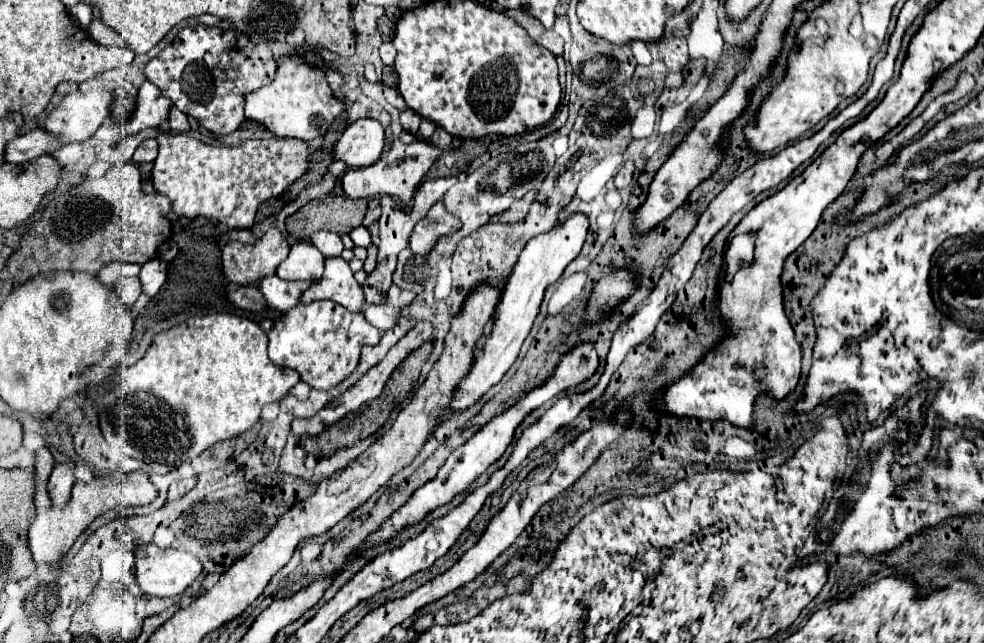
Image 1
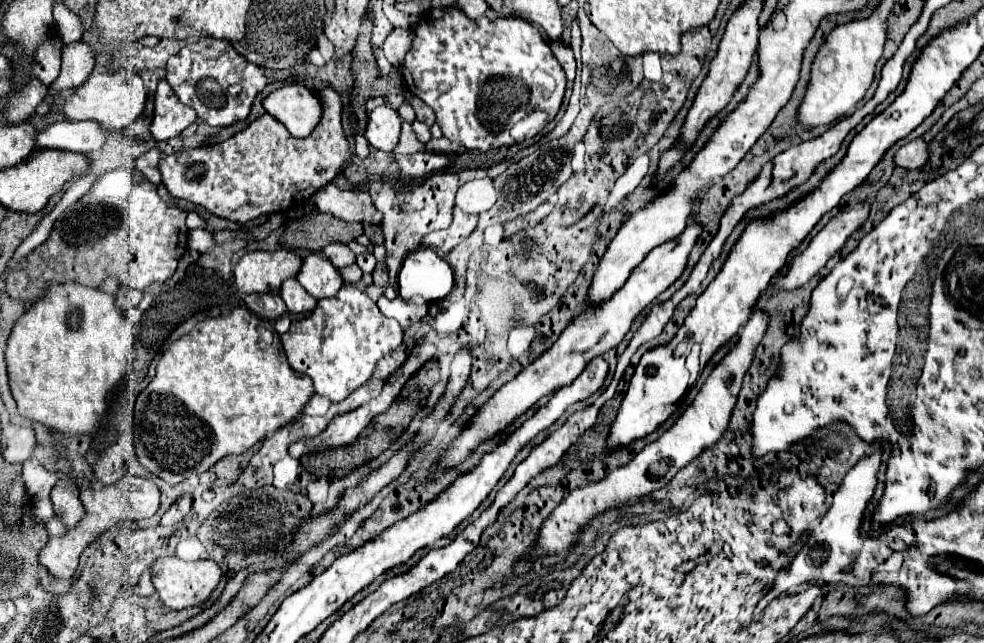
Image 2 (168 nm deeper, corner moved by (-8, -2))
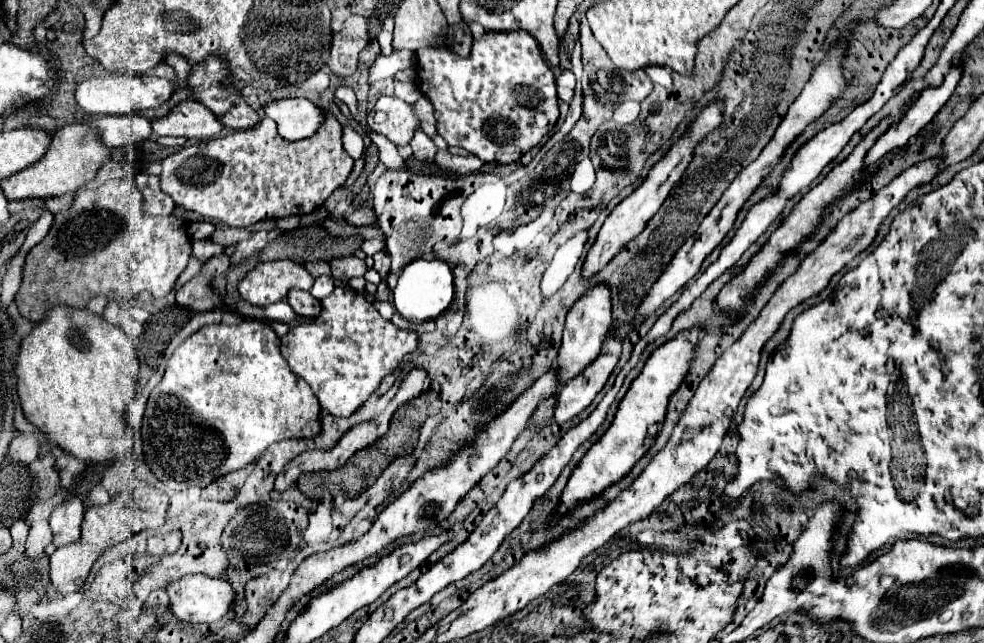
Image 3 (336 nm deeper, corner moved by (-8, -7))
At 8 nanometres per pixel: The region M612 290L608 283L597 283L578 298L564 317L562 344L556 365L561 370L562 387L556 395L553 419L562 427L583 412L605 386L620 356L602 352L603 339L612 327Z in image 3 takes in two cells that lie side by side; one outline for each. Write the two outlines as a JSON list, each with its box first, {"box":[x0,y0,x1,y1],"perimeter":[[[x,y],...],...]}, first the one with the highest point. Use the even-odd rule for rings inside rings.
[{"box":[556,283,612,385],"perimeter":[[[597,283],[578,298],[564,317],[562,344],[556,365],[561,370],[562,385],[580,374],[602,352],[603,339],[612,327],[612,290],[608,283]]]},{"box":[553,352,620,427],"perimeter":[[[601,352],[592,364],[560,387],[556,395],[553,419],[562,427],[583,412],[605,386],[620,356]]]}]

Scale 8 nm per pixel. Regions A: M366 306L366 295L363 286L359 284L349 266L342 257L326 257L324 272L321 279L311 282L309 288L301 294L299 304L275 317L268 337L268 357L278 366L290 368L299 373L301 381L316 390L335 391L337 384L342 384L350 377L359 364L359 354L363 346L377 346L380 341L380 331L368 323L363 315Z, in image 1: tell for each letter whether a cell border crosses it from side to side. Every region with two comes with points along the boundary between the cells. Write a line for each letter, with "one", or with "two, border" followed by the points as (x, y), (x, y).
A: two, border (299, 302), (310, 303), (313, 300), (329, 299), (339, 302), (353, 312), (361, 313)

